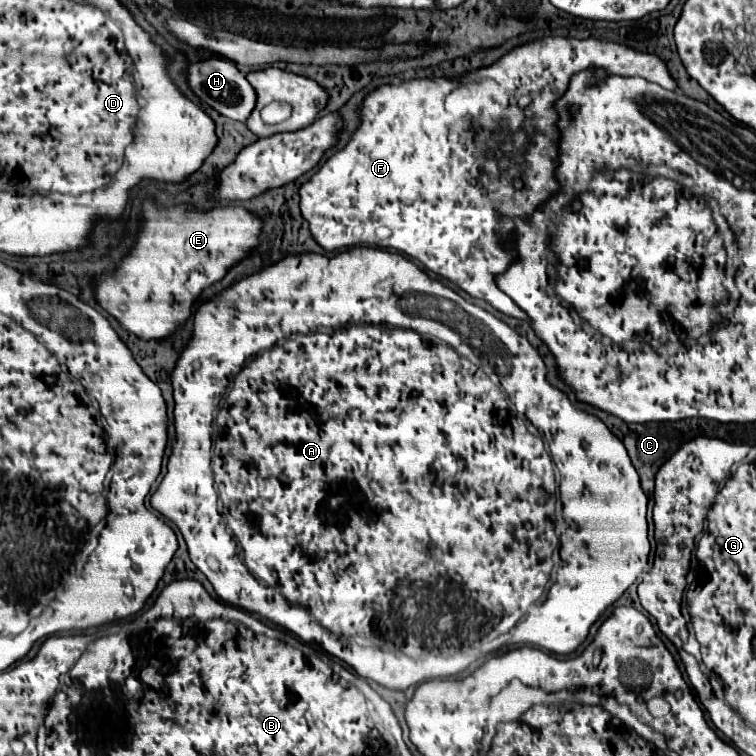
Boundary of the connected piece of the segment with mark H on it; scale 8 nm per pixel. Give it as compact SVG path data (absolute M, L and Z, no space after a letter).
M209 57L203 61L191 63L187 69L187 75L189 75L189 85L195 91L195 95L201 97L201 101L205 101L207 105L211 105L217 113L235 121L247 121L249 115L253 113L255 103L257 103L255 89L247 81L245 73L237 69L235 63L221 57Z

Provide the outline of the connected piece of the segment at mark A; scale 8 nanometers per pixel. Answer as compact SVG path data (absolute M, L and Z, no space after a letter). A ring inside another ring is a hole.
M351 247L351 249L345 249L345 251L339 251L339 253L337 253L337 255L335 255L335 257L325 257L325 255L319 255L319 253L297 253L297 255L287 255L287 257L283 257L283 259L281 259L281 261L277 261L277 263L271 263L271 265L265 265L265 267L261 267L261 269L259 269L259 271L257 271L257 273L253 273L253 275L249 275L249 277L245 277L245 279L241 279L241 281L237 281L237 283L233 283L233 285L231 285L231 287L227 287L227 289L223 289L223 291L221 291L221 295L215 295L215 297L211 297L211 299L209 299L209 301L207 301L207 303L203 303L203 305L201 305L201 307L199 307L199 309L197 309L197 313L195 313L195 319L193 319L193 333L191 333L191 339L189 339L189 343L187 343L187 345L185 345L185 349L183 349L183 353L181 353L181 355L179 355L179 359L177 359L177 363L175 363L175 369L173 369L173 373L171 373L171 383L173 383L173 397L175 397L175 411L173 411L173 417L175 417L175 441L173 441L173 447L171 447L171 457L169 457L169 463L167 463L167 475L165 475L165 477L163 477L163 481L161 481L161 485L159 485L159 487L157 487L157 491L155 491L155 493L153 493L153 495L151 495L151 507L153 507L153 509L157 509L157 511L159 511L159 513L161 513L161 515L163 515L163 517L167 517L167 519L169 519L169 521L173 521L173 523L175 523L175 525L177 525L177 529L179 529L179 531L181 531L181 533L183 533L183 539L185 539L185 543L187 543L187 549L189 549L189 557L191 557L191 561L193 561L193 563L195 563L195 567L197 567L197 569L199 569L199 571L201 571L201 573L203 573L203 575L205 575L205 577L207 577L207 579L209 579L209 583L211 583L211 585L213 585L213 589L215 589L215 593L217 593L217 597L219 597L219 599L221 599L221 601L225 601L225 603L229 603L229 605L235 605L235 607L241 607L241 609L245 609L245 611L249 611L249 613L255 613L255 615L259 615L259 617L265 617L265 619L267 619L267 621L271 621L271 623L273 623L273 625L277 625L277 627L285 627L285 629L287 629L287 631L291 631L291 633L293 633L293 635L297 635L297 637L301 637L301 639L303 639L303 641L305 641L305 643L317 643L317 645L319 645L319 647L321 647L321 649L325 649L325 651L327 651L327 653L329 653L329 655L333 655L333 657L337 657L337 659L341 659L341 661L345 661L345 663L347 663L347 665L349 665L349 667L353 667L353 669L355 669L355 673L357 673L357 675L359 675L359 677L365 677L365 679L371 679L371 681L375 681L375 683L379 683L379 685L383 685L383 687L387 687L387 689L395 689L395 691L407 691L407 689L409 689L409 687L413 687L413 685L417 685L417 683L423 683L423 681L447 681L447 679L448 679L448 677L455 677L455 675L459 675L459 673L463 673L463 671L465 671L465 669L467 669L467 667L469 667L469 663L475 663L475 661L477 661L477 659L479 659L479 657L481 657L481 655L487 655L487 653L491 653L491 651L495 651L495 649L499 649L499 647L501 647L501 645L491 645L491 643L493 643L493 641L495 641L495 639L497 639L497 637L501 637L501 635L503 635L503 631L511 631L511 627L515 627L515 625L517 625L517 623L519 623L519 621L523 621L523 619L525 619L525 615L527 615L527 611L531 611L531 605L535 605L535 601L537 601L537 599L539 599L539 597L541 597L541 595L543 595L543 591L545 591L545 587L547 587L547 583L549 583L549 581L551 581L551 571L553 571L553 561L551 561L551 555L553 555L553 551L555 551L555 547L557 547L557 545L559 545L559 539L561 539L561 549L559 549L559 555L561 555L561 565L559 565L559 567L557 567L557 577L555 577L555 583L553 583L553 585L551 585L551 591L549 591L549 597L547 597L547 599L545 599L545 603L543 603L543 605L539 605L539 607L537 607L537 615L529 615L529 617L527 617L527 619L525 619L525 621L523 621L523 623L519 623L519 625L517 625L517 627L515 627L515 629L513 629L513 637L511 637L511 639L509 639L509 641L507 641L507 643L505 643L505 645L511 645L511 643L513 643L513 645L527 645L527 643L529 643L529 645L533 645L533 647L541 647L541 649L547 649L547 651L551 651L551 653L557 653L557 655L569 655L569 653L573 653L573 651L577 651L577 649L579 649L579 645L581 645L581 643L583 643L583 641L585 641L585 639L587 639L587 635L589 635L589 629L591 629L591 627L593 627L593 623L595 623L595 621L597 621L597 619L599 619L599 617L601 617L601 615L603 615L603 613L605 613L605 611L607 611L607 607L611 607L611 605L613 605L613 603L615 603L615 601L617 601L617 599L619 599L619 597L621 597L621 595L623 595L623 593L625 593L625 591L627 591L627 589L629 589L629 587L631 587L631 585L633 585L633 583L635 583L635 579L637 579L637 577L639 577L639 575L641 575L641 571L643 571L643 569L645 569L645 567L647 567L647 559L649 559L649 539L647 539L647 519L645 519L645 511L647 511L647 495L645 495L645 493L643 493L643 489L641 489L641 483L639 483L639 475L637 475L637 471L635 471L635 467L633 467L633 465L631 465L631 459L629 459L629 455L627 455L627 449L625 449L625 447L623 447L623 443L621 443L621 441L619 441L619 439L617 439L617 437L615 437L615 435L613 435L613 433L611 433L611 431L609 431L609 427L607 427L607 425L605 425L605 423L603 423L603 421L599 421L599 419L597 419L597 417L593 417L593 415L589 415L589 413L583 413L583 411L579 411L579 409L577 409L577 407L575 407L575 403L571 403L571 399L569 399L569 397L567 397L567 395L565 395L565 393L563 393L563 391L559 391L559 389L555 389L555 387L553 387L553 385L551 385L551 383L549 383L549 381L547 381L547 379L545 379L545 377L543 377L543 375L547 375L547 367L545 367L545 363L543 363L543 359L541 359L541 355L539 355L539 353L537 353L537 349L533 349L533 347L531 347L531 345L529 345L529 341L527 341L527 339L525 339L525 337L521 337L521 335L517 335L517 333L515 333L515 331L513 331L513 329L511 329L511 327L509 327L509 325L507 325L507 323L503 323L503 321L501 321L501 319L497 319L497 317L495 317L495 315L491 315L491 313L489 313L489 311L485 311L485 309L481 309L481 307L477 307L477 305L469 305L469 303L467 303L467 299L463 299L463 301L461 301L461 303L465 303L465 305L461 305L461 303L459 303L459 299L463 299L463 297L461 297L461 295L459 295L459 293L455 293L455 291L453 291L453 289L451 289L451 287L447 287L447 285L443 285L443 283L439 283L439 280L437 280L437 279L433 279L433 278L431 278L431 277L430 277L430 276L429 276L429 275L427 275L427 273L425 273L425 271L421 271L421 269L419 269L419 267L417 267L417 265L413 265L413 263L411 263L411 261L407 261L407 259L405 259L405 257L403 257L403 255L399 255L399 253L397 253L397 251L383 251L383 249L375 249L375 247ZM229 383L231 383L231 389L229 389L229 391L227 391L227 395L225 395L225 401L223 401L223 403L219 403L219 399L221 399L221 393L223 393L223 391L225 391L225 389L227 389L227 385L229 385ZM553 463L555 463L555 465L557 465L557 469L559 469L559 473L561 473L561 487L559 487L559 493L561 493L561 501L563 501L563 515L565 515L565 529L563 529L563 531L561 531L561 535L559 535L559 537L557 537L557 533L555 533L555 491L557 491L557 485L555 485L555 469L553 469Z

